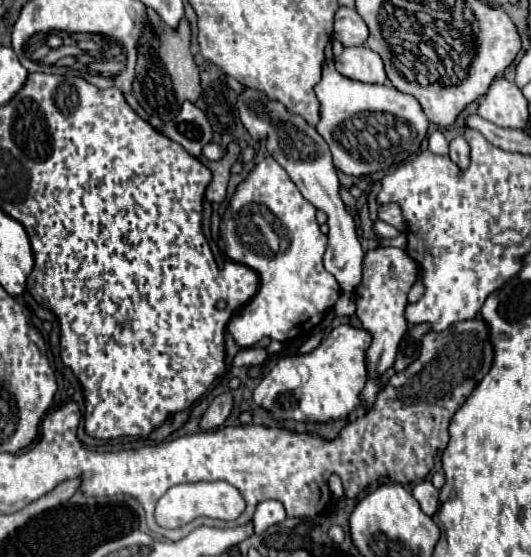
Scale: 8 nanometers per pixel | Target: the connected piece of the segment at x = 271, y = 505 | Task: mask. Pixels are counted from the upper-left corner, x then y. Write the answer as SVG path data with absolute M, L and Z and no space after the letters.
M265 500L257 506L255 516L253 516L253 526L255 534L263 534L267 528L279 524L285 520L285 508L277 500Z

